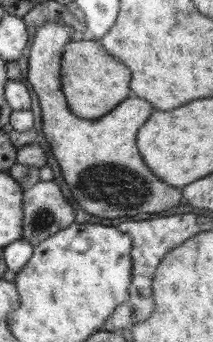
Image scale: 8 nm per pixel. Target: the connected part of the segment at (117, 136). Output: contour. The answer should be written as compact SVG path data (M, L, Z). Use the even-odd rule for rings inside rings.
M43 23L32 39L27 65L27 78L41 107L45 138L62 169L70 193L80 207L86 207L84 212L106 219L150 219L150 215L158 216L160 212L184 204L180 189L154 177L136 149L136 131L154 111L146 99L130 97L100 119L80 119L69 110L61 88L61 61L65 45L72 42L74 31L73 27L63 23Z

